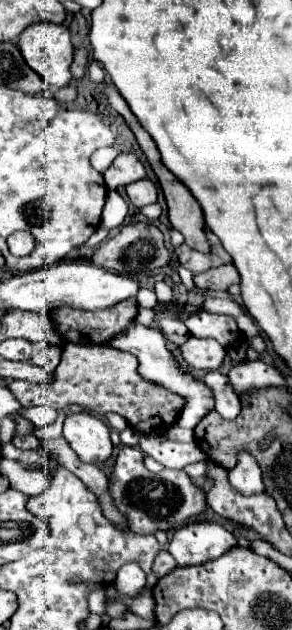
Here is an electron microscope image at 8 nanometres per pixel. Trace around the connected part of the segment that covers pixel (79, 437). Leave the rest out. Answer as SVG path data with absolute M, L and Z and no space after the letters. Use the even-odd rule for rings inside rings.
M78 412L64 420L64 438L86 464L102 464L112 454L110 428L94 414Z

